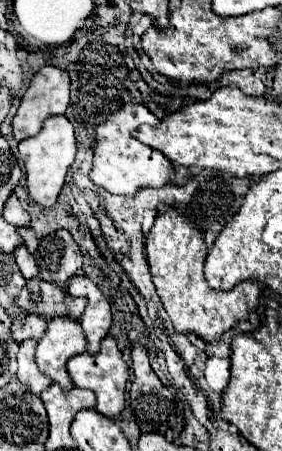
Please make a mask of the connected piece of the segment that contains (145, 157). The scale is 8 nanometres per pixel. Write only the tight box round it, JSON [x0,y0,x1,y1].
[89,103,175,197]

